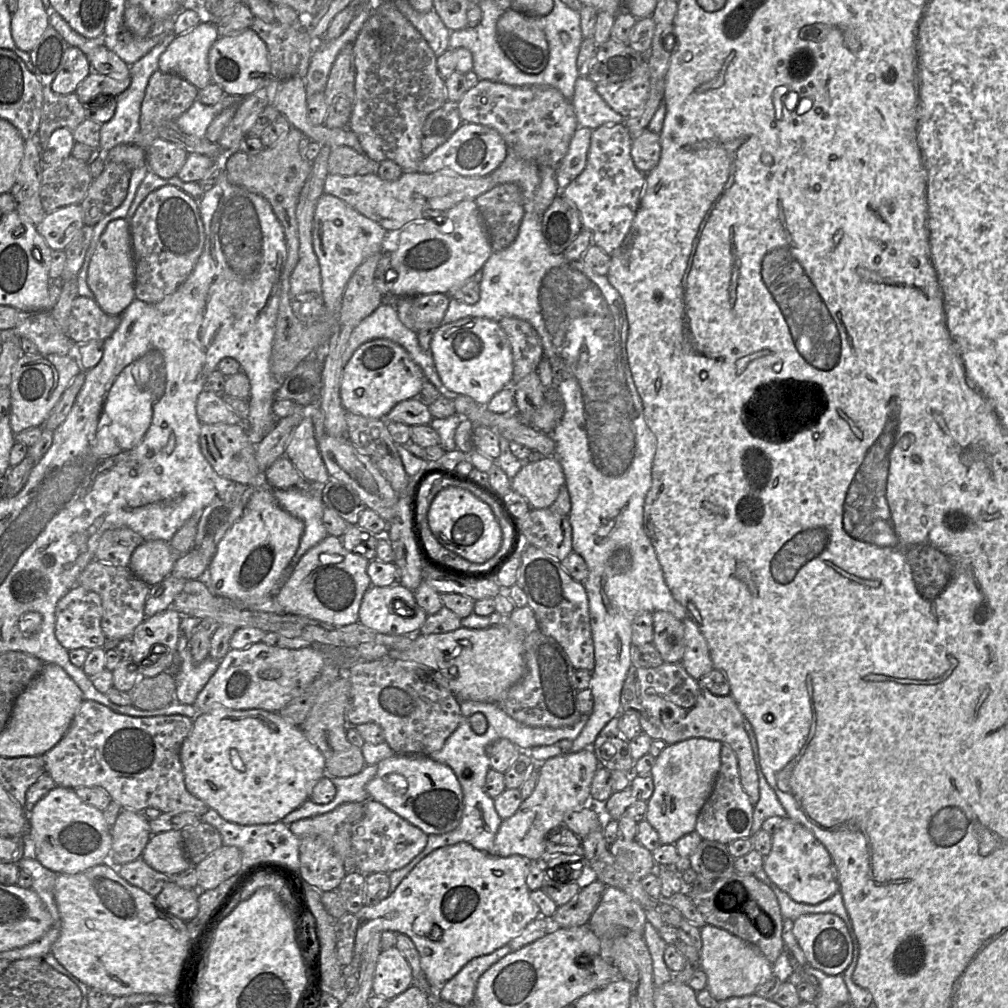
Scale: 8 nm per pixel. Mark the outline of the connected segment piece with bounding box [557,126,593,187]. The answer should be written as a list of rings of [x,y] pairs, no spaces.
[[[579,126],[575,131],[569,149],[562,159],[558,169],[558,184],[569,183],[579,176],[587,164],[593,130]]]

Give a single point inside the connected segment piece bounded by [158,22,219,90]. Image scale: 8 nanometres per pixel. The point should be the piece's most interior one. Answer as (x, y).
(187, 55)

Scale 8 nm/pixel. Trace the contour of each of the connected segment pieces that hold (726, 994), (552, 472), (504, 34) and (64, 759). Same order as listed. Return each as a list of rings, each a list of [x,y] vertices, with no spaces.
[[[707,923],[700,929],[700,934],[699,967],[707,976],[706,990],[717,1001],[755,994],[757,987],[773,975],[773,964],[756,945]]]
[[[544,457],[538,462],[523,462],[519,472],[511,479],[511,489],[520,494],[533,509],[549,508],[557,498],[560,488],[565,485],[565,476],[560,462],[553,457]]]
[[[506,10],[497,21],[497,40],[505,55],[524,73],[539,74],[549,60],[549,46],[535,17]]]
[[[84,700],[66,734],[43,755],[45,773],[60,787],[100,787],[124,809],[143,812],[154,807],[163,813],[191,812],[202,816],[210,808],[186,789],[180,761],[180,749],[192,725],[193,719],[180,714],[135,717],[117,713],[99,702]]]

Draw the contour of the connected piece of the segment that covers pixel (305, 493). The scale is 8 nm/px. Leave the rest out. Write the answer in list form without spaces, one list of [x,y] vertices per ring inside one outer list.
[[[311,483],[308,490],[272,489],[278,505],[304,523],[297,551],[289,565],[284,569],[284,576],[274,588],[273,593],[270,593],[272,595],[275,595],[277,590],[281,588],[300,558],[328,535],[322,522],[325,505],[322,501],[321,489],[324,485]]]

